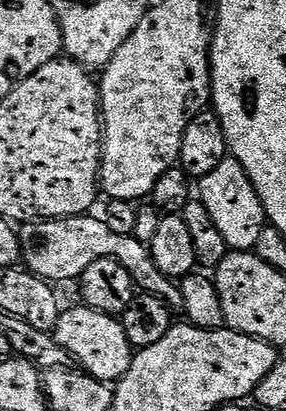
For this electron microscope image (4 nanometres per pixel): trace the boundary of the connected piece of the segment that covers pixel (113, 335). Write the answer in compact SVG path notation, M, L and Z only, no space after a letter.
M80 305L71 307L59 316L59 323L55 326L55 340L62 345L72 360L75 359L80 368L93 379L99 379L108 385L114 384L123 378L127 370L131 368L133 358L133 346L122 322L114 319L114 314L99 311L95 307Z

